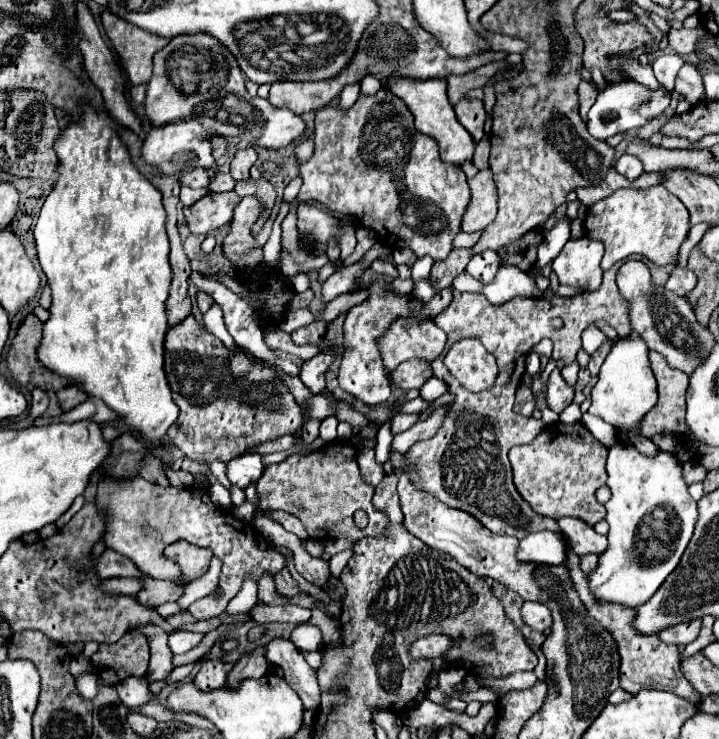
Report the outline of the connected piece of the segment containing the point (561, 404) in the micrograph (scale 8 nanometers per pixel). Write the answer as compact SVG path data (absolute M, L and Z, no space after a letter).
M554 369L554 371L550 373L550 377L548 377L548 395L546 395L548 407L550 407L552 411L560 413L566 405L570 405L572 397L574 397L574 387L570 387L570 385L566 385L566 383L562 381L560 369Z

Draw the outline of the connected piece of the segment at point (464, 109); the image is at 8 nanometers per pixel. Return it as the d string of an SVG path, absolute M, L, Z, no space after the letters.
M462 99L454 105L456 117L462 127L474 137L474 141L480 141L484 135L484 121L486 121L486 111L482 101L478 99Z

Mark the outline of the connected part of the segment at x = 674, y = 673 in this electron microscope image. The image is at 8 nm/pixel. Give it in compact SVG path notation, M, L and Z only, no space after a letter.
M568 551L568 569L570 569L570 577L576 585L576 591L580 595L580 599L584 601L588 613L600 621L606 631L610 631L610 635L616 641L618 647L618 655L620 655L620 687L632 695L636 695L640 689L666 689L672 691L684 699L688 699L690 703L700 703L700 693L692 687L692 683L688 683L688 679L684 679L684 673L680 671L680 653L676 645L666 645L662 643L656 635L640 635L632 629L632 619L634 619L634 611L630 607L618 607L618 605L602 605L596 603L594 597L588 591L588 581L586 575L580 571L578 567L578 557Z

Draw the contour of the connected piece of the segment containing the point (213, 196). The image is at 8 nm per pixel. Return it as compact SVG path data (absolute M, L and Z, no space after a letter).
M210 191L194 205L184 207L186 225L192 234L214 231L232 221L232 213L238 203L240 203L240 197L234 191L230 191L230 193L212 193Z

